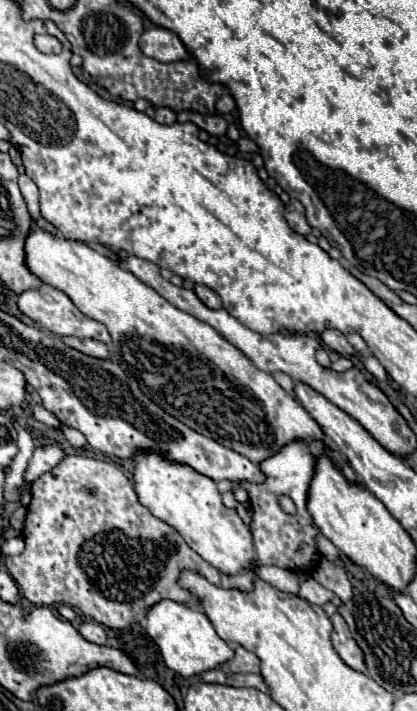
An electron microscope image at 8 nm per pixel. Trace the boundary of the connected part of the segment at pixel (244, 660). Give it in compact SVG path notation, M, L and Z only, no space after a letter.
M234 647L234 657L222 665L226 673L260 673L260 659L244 647Z

